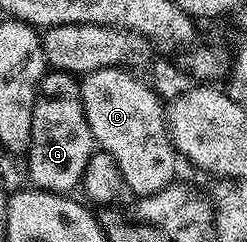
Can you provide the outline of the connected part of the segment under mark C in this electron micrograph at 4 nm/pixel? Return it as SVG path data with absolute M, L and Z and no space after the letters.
M108 67L82 78L84 112L96 146L111 154L134 196L159 193L176 178L179 157L169 136L167 109L161 97L124 68Z

